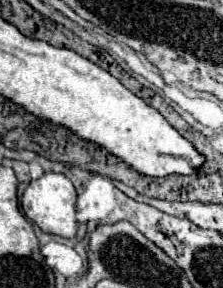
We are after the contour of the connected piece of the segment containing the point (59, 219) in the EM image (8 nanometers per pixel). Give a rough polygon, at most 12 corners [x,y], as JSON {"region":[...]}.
{"region":[[44,173],[22,195],[44,233],[76,237],[76,189]]}

